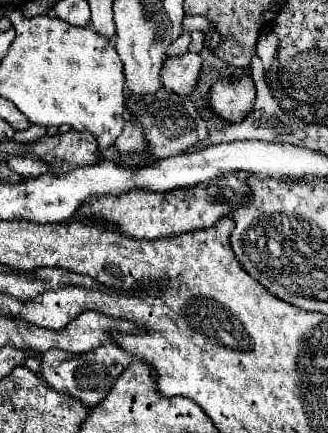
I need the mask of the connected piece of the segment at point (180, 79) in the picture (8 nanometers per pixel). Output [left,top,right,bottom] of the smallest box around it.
[161,53,203,95]

